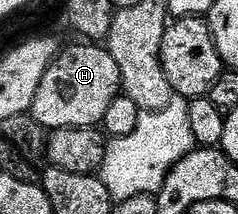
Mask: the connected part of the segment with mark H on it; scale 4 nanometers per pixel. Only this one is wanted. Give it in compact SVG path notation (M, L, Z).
M99 43L79 44L83 45L71 45L56 56L37 87L29 113L48 131L98 126L109 103L121 96L121 71L117 71L111 52Z

